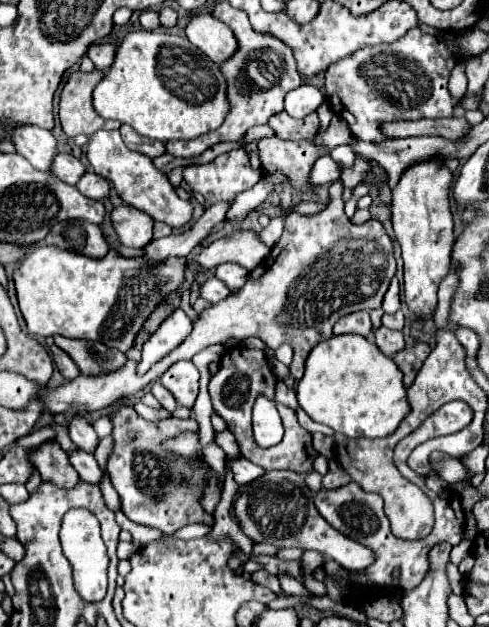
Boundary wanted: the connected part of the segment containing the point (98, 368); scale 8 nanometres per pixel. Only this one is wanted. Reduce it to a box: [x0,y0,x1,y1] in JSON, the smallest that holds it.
[55,335,127,375]

